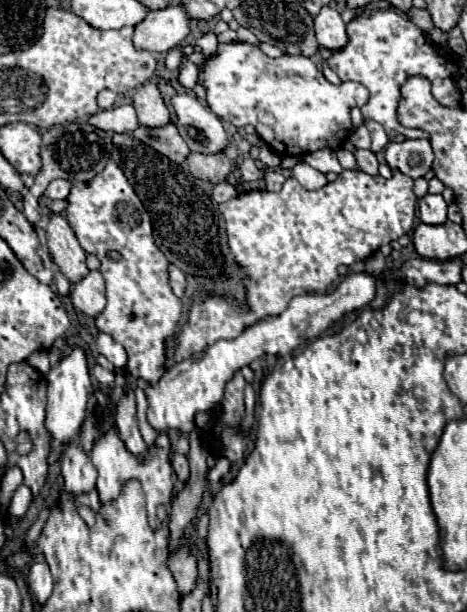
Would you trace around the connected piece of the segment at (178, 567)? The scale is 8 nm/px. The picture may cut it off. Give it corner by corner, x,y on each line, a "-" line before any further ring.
186,548
176,550
168,558
168,568
172,570
172,576
174,576
176,584
178,584
180,596
186,596
196,588
200,576
198,576
196,558
190,554
190,550
186,550

